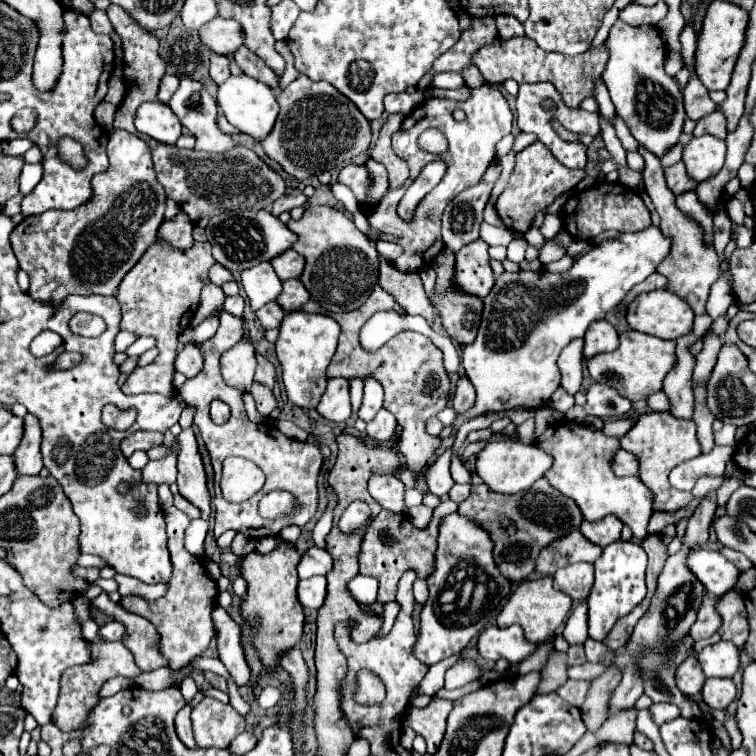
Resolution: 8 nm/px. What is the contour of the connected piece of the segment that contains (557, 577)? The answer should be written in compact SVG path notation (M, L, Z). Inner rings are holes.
M580 562L580 564L570 564L560 568L554 574L554 586L560 592L566 592L574 602L584 600L594 584L594 566Z

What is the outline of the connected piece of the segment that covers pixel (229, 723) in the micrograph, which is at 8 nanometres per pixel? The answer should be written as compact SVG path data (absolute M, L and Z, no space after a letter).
M202 700L192 708L192 728L200 748L228 748L244 732L246 720L228 704Z

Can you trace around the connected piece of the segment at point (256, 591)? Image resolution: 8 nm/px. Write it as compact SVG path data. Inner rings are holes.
M278 536L278 546L270 554L250 552L242 560L242 576L248 582L248 596L242 602L242 616L252 624L254 644L268 670L274 668L274 662L280 658L280 652L294 648L302 638L304 610L296 594L298 562L300 562L300 552L296 550L296 546L280 536Z

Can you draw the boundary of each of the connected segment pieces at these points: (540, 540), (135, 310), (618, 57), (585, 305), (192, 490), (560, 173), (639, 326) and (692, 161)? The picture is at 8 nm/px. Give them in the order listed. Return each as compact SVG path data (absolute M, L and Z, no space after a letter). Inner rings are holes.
M546 478L536 480L528 490L512 496L496 494L486 484L472 486L470 496L458 506L458 514L480 524L490 534L494 542L494 562L500 574L510 582L526 580L534 572L540 550L572 530L578 530L582 524L582 512L576 502L556 492Z
M156 240L148 252L138 260L138 264L124 276L118 288L118 302L122 306L122 322L120 328L140 334L140 336L156 336L160 354L156 362L146 368L136 368L122 386L124 394L142 394L142 392L160 392L172 394L172 372L174 372L174 358L178 350L178 336L188 328L198 302L200 290L208 282L208 270L214 266L216 260L210 254L208 242L196 242L192 250L180 252L176 248L168 248Z
M616 20L604 44L608 48L608 62L602 72L602 80L608 86L616 112L624 118L632 136L642 146L656 156L666 154L678 142L686 112L676 80L664 72L666 46L658 30L654 26L634 28Z
M648 226L640 232L618 234L616 238L602 240L588 252L574 260L574 266L564 274L550 274L546 270L538 272L504 272L492 292L484 298L482 324L476 340L464 348L462 364L468 380L476 388L476 404L468 418L476 418L486 412L500 412L512 408L540 408L550 402L552 392L560 386L560 370L556 366L560 350L574 338L582 338L588 326L614 310L624 296L650 274L656 272L658 264L670 252L670 238L656 226Z
M192 428L178 434L180 454L178 454L178 490L192 502L200 512L202 520L210 518L210 492L208 478L202 466L202 456L198 452L198 442Z
M534 142L516 154L516 164L514 164L512 176L510 176L504 192L496 200L496 212L510 232L524 234L532 226L534 216L540 210L544 210L544 204L550 204L556 196L576 188L576 184L582 182L584 176L586 176L584 170L566 168L552 156L552 152L548 152L548 148L544 148L544 144Z
M654 290L640 294L626 310L630 328L658 336L664 340L676 340L692 332L694 312L680 300L680 296L668 290Z
M700 136L692 138L684 146L684 164L688 176L696 182L704 182L720 172L724 166L726 156L726 142L716 136Z

